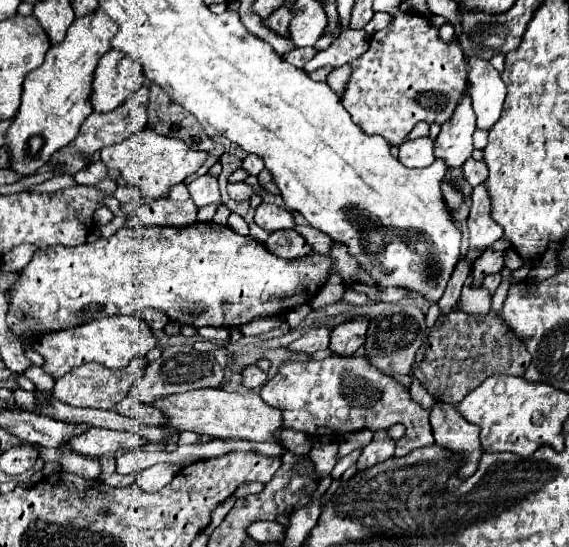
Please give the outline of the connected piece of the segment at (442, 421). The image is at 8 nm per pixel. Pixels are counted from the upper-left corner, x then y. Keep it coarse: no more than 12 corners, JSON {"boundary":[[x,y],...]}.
{"boundary":[[436,401],[430,425],[436,445],[464,455],[460,475],[480,459],[480,429],[454,405]]}

